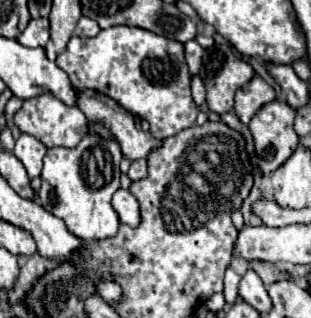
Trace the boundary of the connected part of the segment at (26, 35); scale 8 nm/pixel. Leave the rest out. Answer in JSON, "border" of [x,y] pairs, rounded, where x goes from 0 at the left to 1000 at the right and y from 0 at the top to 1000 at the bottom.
{"border":[[[119,57],[100,63],[93,82],[61,107],[55,119],[74,145],[145,145],[158,132],[158,63],[151,57]]]}

